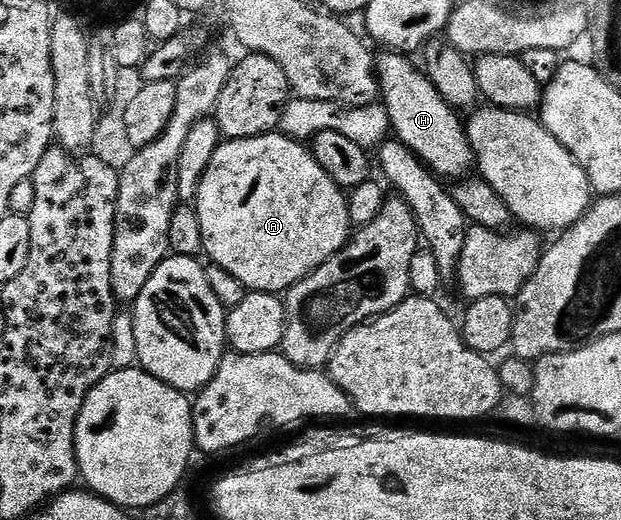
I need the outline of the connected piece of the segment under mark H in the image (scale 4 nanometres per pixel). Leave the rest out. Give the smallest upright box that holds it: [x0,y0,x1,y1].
[377,51,473,178]

